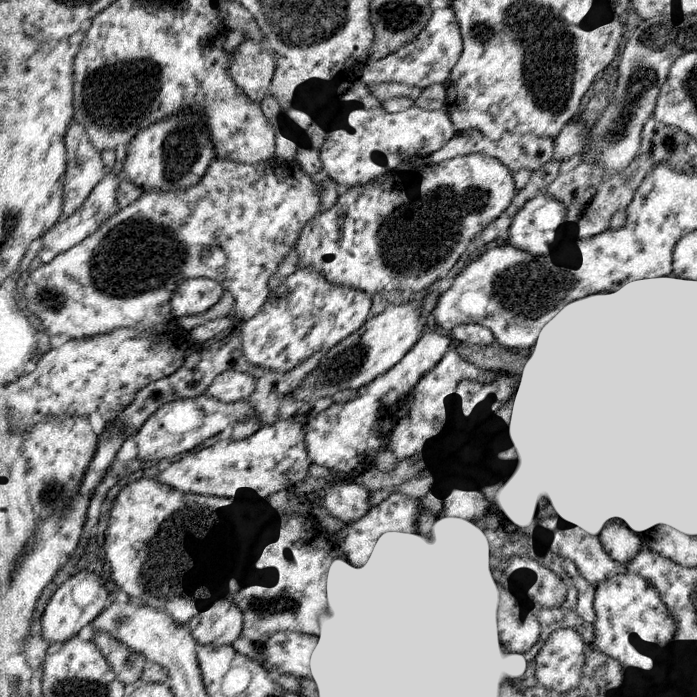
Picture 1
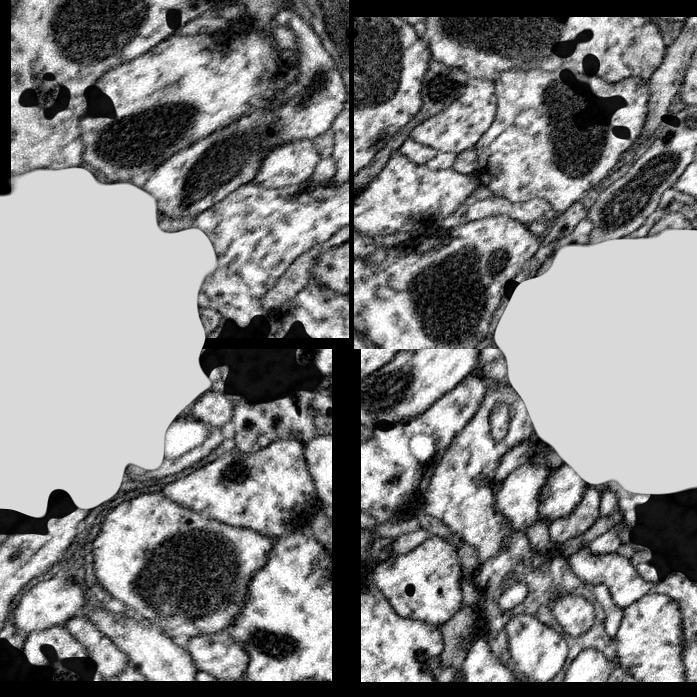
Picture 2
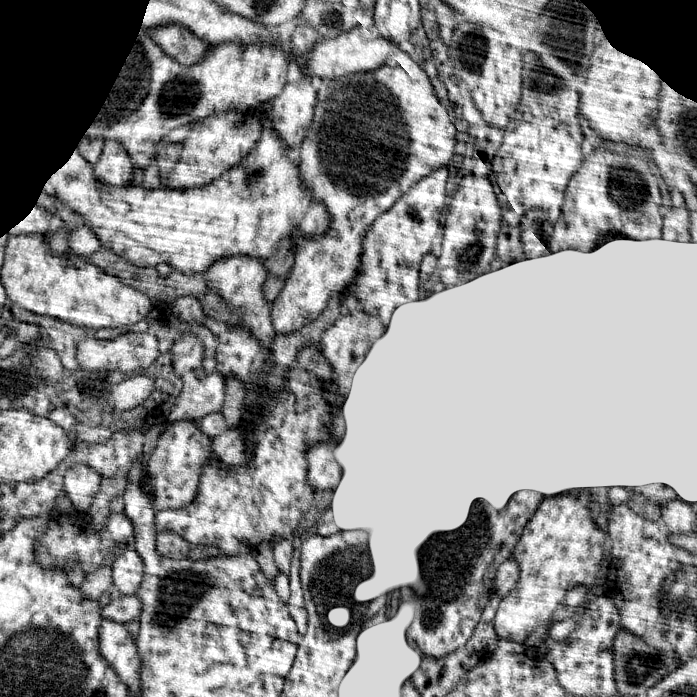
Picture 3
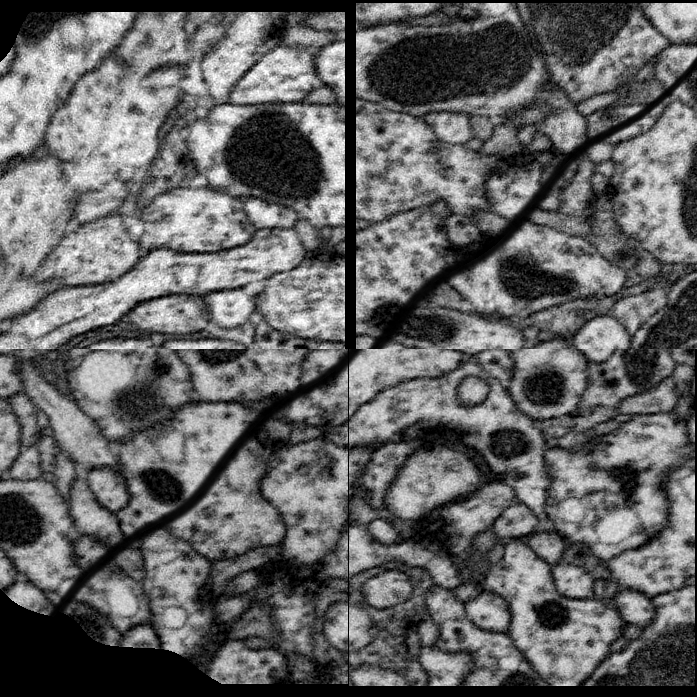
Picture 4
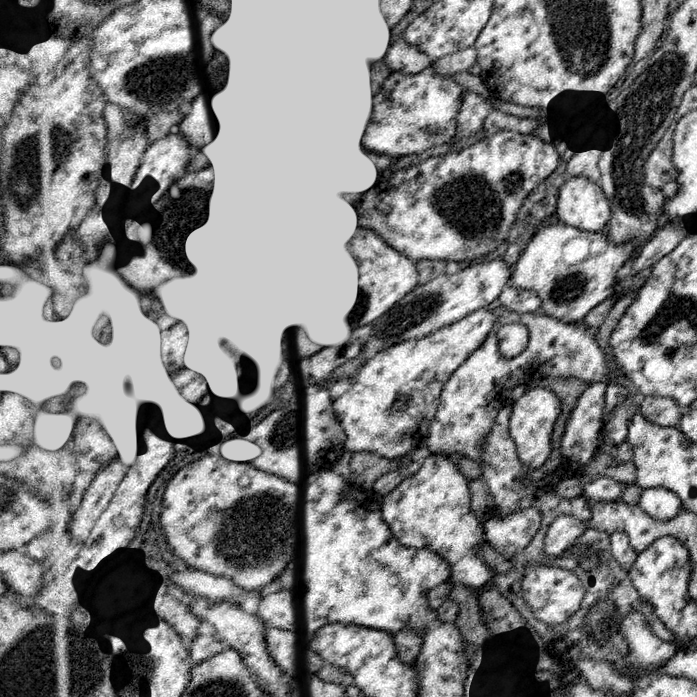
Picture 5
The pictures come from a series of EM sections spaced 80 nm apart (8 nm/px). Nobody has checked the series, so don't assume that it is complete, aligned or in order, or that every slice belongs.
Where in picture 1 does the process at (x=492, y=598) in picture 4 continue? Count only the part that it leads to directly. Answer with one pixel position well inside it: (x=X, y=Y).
(x=621, y=543)

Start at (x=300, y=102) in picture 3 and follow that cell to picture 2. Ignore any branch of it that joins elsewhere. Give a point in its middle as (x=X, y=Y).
(x=224, y=657)

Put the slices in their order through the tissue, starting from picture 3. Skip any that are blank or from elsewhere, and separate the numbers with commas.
3, 1, 2, 5, 4

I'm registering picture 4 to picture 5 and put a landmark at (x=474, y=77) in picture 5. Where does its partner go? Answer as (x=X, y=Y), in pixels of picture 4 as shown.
(x=595, y=172)

